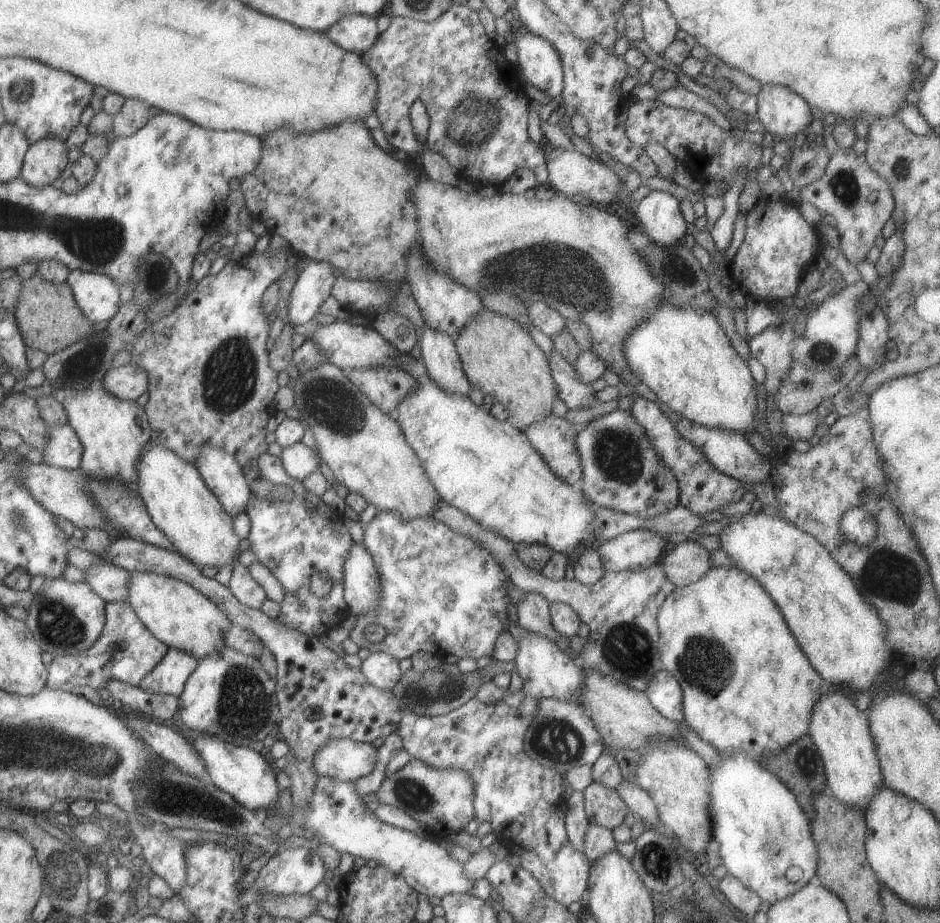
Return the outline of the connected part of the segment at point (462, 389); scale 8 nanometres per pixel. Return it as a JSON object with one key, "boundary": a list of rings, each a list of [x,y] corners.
{"boundary":[[[424,324],[419,344],[419,360],[426,368],[429,380],[446,393],[467,397],[472,384],[463,372],[451,336]]]}

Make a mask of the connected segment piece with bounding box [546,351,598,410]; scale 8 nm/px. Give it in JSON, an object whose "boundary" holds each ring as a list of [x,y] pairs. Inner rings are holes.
{"boundary":[[[557,351],[546,355],[549,361],[550,375],[557,394],[568,409],[587,408],[593,402],[598,403],[590,383],[581,382],[575,369]]]}

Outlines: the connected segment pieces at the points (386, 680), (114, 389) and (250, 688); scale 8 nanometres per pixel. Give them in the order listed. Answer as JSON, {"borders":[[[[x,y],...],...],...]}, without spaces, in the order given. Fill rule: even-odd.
{"borders":[[[[382,652],[369,653],[361,661],[360,669],[370,685],[378,689],[390,690],[401,676],[401,670],[399,670],[397,663],[398,660],[391,657],[390,654]]],[[[135,365],[111,367],[103,377],[101,388],[124,401],[135,401],[146,391],[146,372]]],[[[224,646],[198,661],[189,674],[178,696],[177,714],[189,731],[247,747],[276,732],[280,712],[274,690],[275,681],[263,670],[259,659]]]]}

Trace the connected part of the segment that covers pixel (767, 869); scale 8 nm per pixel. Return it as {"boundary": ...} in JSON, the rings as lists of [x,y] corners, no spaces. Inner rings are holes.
{"boundary":[[[732,751],[731,753],[719,753],[721,762],[710,770],[710,786],[709,786],[709,804],[708,811],[710,814],[710,823],[712,828],[712,838],[718,844],[718,853],[722,858],[723,866],[729,874],[732,874],[745,888],[751,889],[757,896],[769,904],[784,899],[809,881],[815,880],[816,866],[818,861],[818,850],[815,841],[812,839],[812,824],[808,816],[801,810],[797,804],[793,793],[771,772],[765,768],[761,768],[754,760],[751,760],[744,753]]]}

